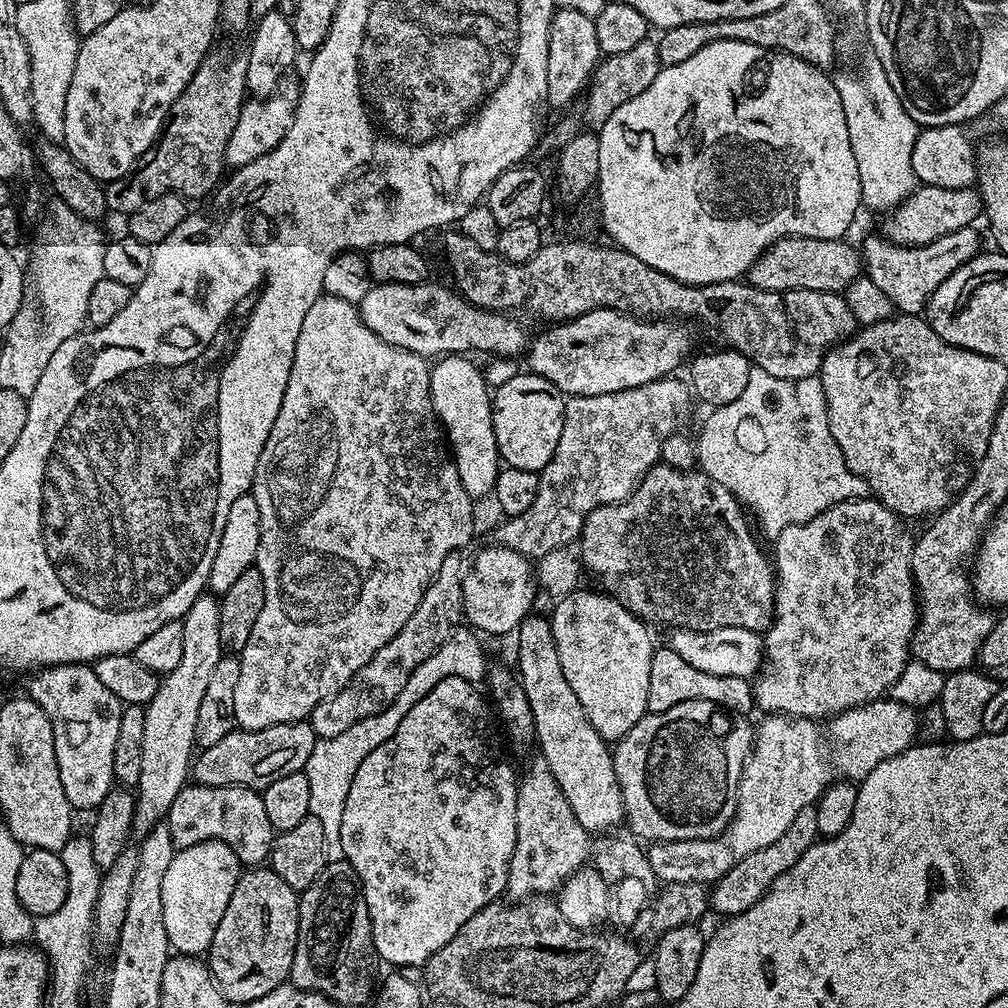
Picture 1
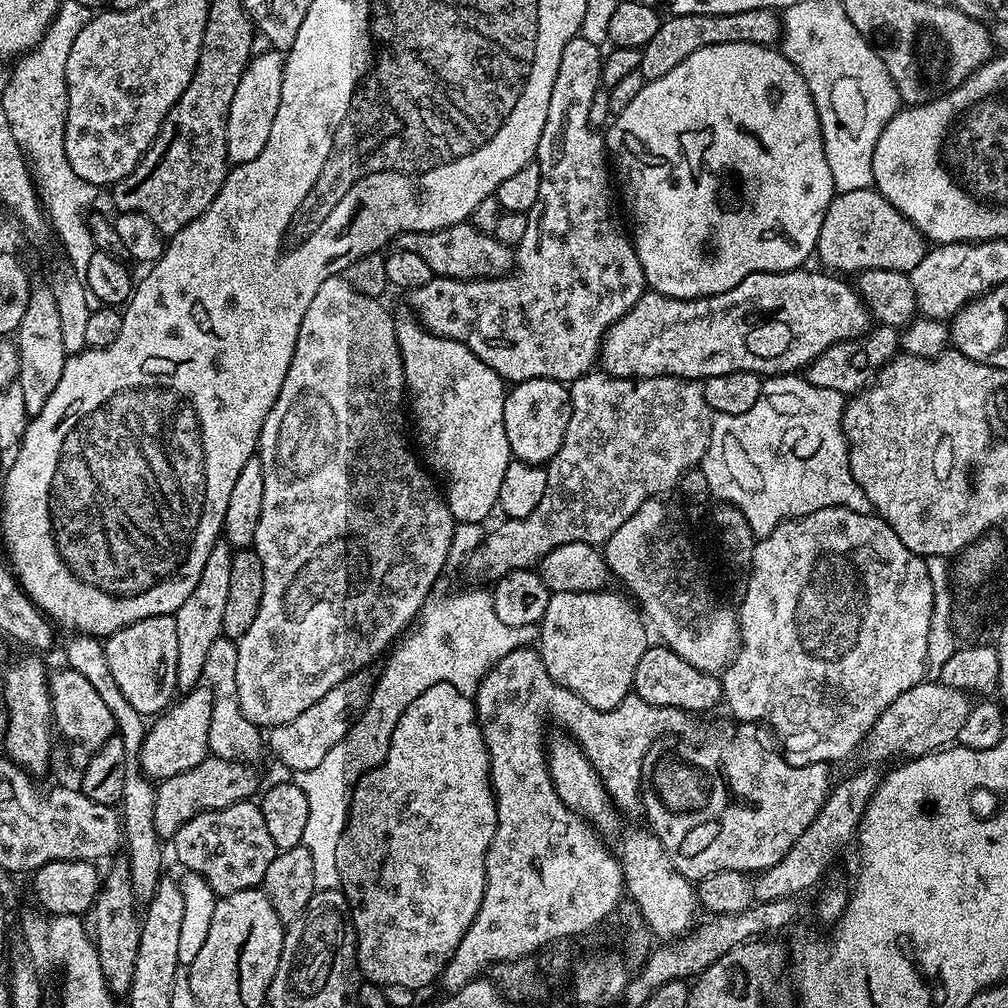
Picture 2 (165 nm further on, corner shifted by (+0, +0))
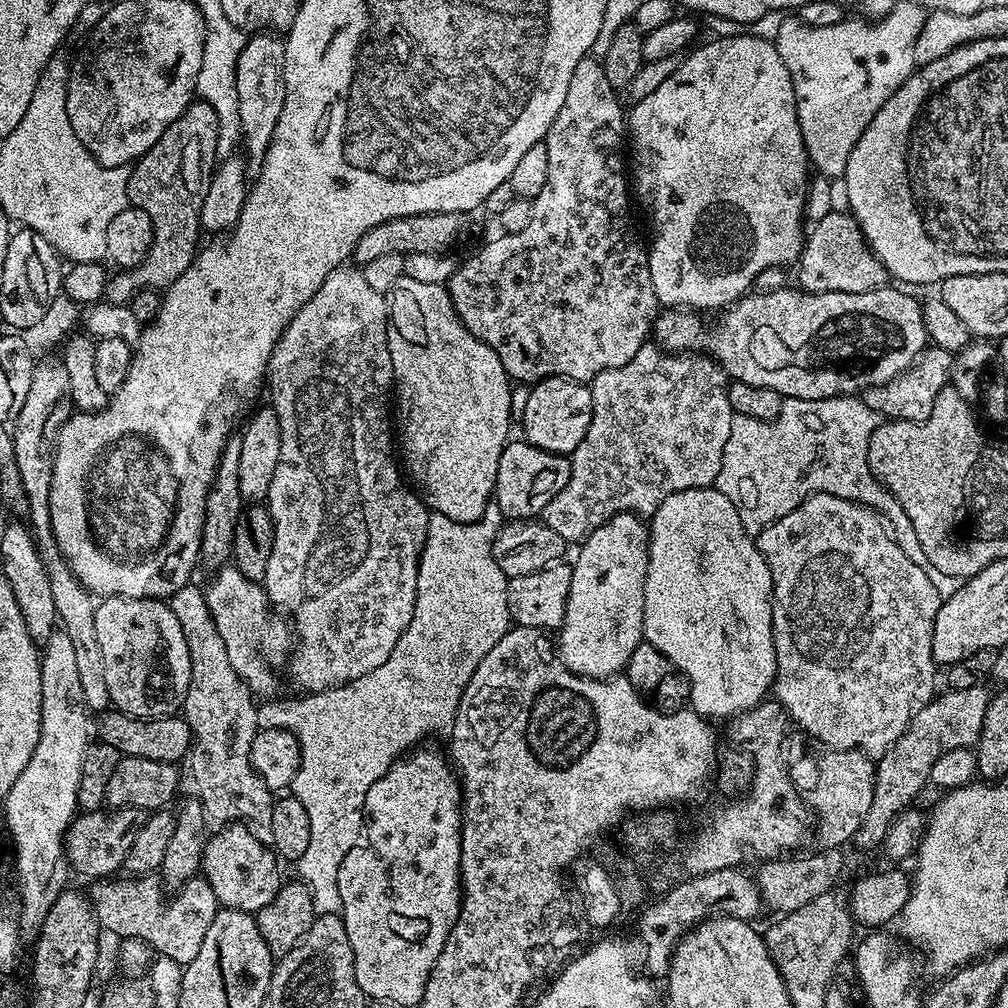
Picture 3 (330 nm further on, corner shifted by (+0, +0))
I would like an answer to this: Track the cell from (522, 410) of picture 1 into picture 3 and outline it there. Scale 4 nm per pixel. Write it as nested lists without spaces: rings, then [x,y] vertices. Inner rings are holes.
[[[551,376],[535,381],[528,388],[528,397],[518,424],[524,427],[523,439],[547,452],[568,456],[586,438],[592,417],[592,390],[587,383],[568,380],[565,376]]]

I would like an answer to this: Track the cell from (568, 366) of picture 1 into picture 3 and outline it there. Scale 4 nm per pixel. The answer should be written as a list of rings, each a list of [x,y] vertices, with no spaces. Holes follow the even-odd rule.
[[[785,286],[776,288],[773,292],[753,291],[745,294],[736,301],[735,304],[727,305],[719,313],[720,321],[717,324],[703,324],[699,320],[697,313],[692,310],[685,310],[679,306],[669,307],[657,315],[654,325],[654,340],[663,351],[675,352],[695,352],[697,354],[707,354],[728,373],[729,377],[737,384],[749,384],[750,386],[766,386],[774,390],[782,398],[793,396],[794,398],[806,398],[807,400],[817,400],[818,398],[834,398],[835,396],[856,396],[863,394],[866,389],[873,388],[879,384],[889,384],[893,378],[900,376],[916,363],[920,353],[929,347],[930,341],[928,331],[924,325],[924,309],[921,301],[915,300],[912,296],[907,296],[904,291],[896,286],[885,286],[866,290],[862,294],[850,294],[849,292],[805,292],[797,290],[795,287]]]

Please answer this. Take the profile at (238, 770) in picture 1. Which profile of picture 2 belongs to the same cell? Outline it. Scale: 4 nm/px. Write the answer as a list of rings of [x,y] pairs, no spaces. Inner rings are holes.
[[[210,754],[198,762],[194,770],[186,770],[182,774],[174,774],[174,778],[159,781],[154,798],[154,830],[162,838],[171,838],[179,828],[186,826],[186,822],[190,822],[190,818],[198,814],[222,810],[231,804],[255,797],[256,772],[252,768],[255,767],[243,760],[227,760]]]

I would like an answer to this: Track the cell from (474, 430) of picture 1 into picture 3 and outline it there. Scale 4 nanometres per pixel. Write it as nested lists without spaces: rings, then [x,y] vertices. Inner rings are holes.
[[[403,275],[394,282],[387,302],[394,424],[398,429],[399,451],[400,448],[404,451],[403,467],[410,480],[412,475],[411,483],[432,512],[454,522],[469,524],[482,518],[496,490],[498,458],[502,458],[502,450],[510,443],[508,426],[514,422],[511,408],[513,381],[502,366],[502,358],[498,358],[486,342],[466,330],[445,285],[417,282]]]

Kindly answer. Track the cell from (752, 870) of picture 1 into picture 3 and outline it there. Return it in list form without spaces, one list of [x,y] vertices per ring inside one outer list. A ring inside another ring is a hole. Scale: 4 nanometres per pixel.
[[[983,686],[966,690],[944,690],[912,719],[911,726],[902,734],[902,738],[898,738],[898,742],[894,742],[894,746],[890,746],[890,750],[886,750],[886,754],[875,761],[876,777],[870,814],[856,833],[855,843],[860,843],[864,848],[881,845],[896,816],[913,803],[911,800],[924,787],[929,787],[928,775],[934,762],[938,762],[946,750],[972,748],[979,741],[989,697],[989,690]]]

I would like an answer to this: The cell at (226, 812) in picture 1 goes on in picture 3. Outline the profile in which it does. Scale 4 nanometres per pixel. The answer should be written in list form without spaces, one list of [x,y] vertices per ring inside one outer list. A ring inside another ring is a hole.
[[[230,824],[219,831],[217,836],[207,837],[200,863],[202,879],[210,882],[210,890],[214,890],[214,898],[220,908],[254,914],[262,910],[262,906],[267,906],[274,894],[278,894],[282,883],[278,857],[269,845],[254,838],[254,834],[250,834],[242,824]]]

